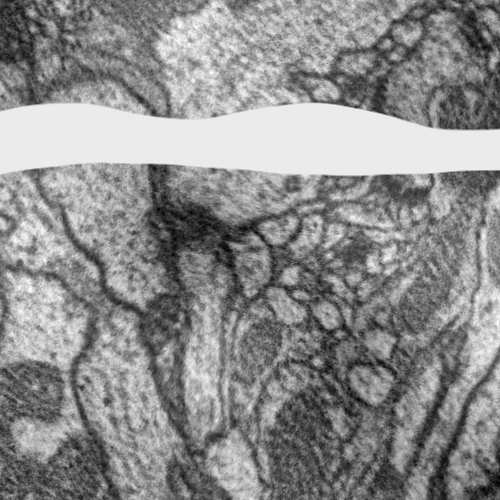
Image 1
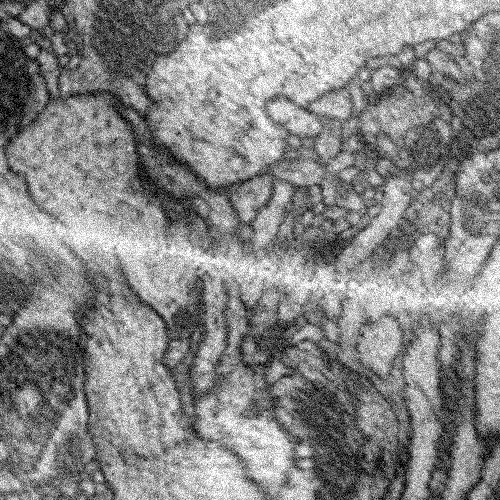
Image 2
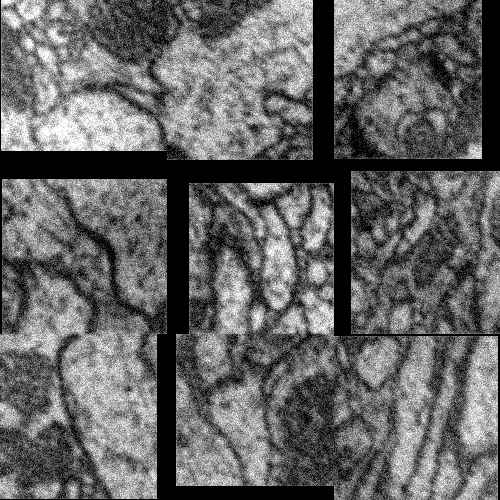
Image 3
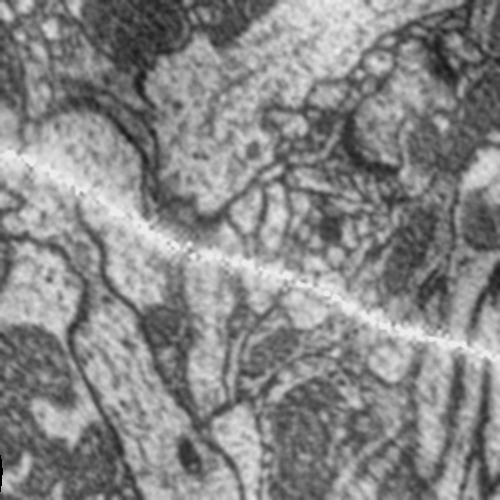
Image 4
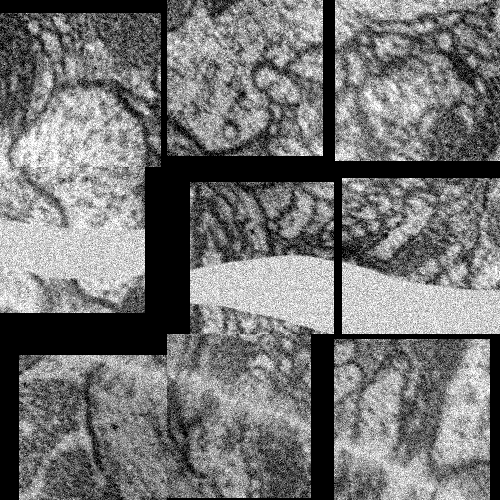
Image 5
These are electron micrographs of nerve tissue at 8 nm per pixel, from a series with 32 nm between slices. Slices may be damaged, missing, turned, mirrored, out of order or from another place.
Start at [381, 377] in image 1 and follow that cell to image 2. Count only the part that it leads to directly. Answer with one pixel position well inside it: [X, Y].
[381, 343]

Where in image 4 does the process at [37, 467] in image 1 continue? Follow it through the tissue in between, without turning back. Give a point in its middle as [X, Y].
[50, 432]

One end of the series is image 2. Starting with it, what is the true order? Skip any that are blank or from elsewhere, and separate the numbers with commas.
2, 5, 3, 4, 1

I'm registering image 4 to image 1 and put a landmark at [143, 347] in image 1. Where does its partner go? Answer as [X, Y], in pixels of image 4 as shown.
[143, 344]

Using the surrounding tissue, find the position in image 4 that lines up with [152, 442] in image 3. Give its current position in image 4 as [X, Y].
[180, 455]

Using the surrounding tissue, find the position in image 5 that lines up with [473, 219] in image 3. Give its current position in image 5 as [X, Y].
[472, 219]

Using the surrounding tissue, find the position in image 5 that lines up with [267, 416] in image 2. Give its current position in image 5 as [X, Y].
[237, 449]

